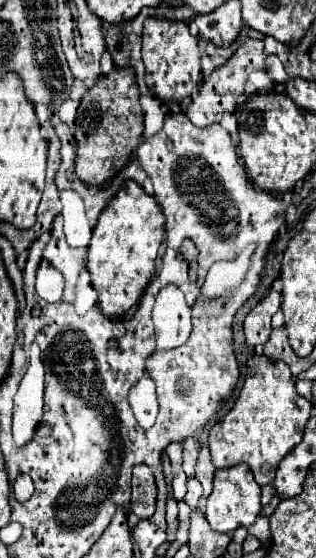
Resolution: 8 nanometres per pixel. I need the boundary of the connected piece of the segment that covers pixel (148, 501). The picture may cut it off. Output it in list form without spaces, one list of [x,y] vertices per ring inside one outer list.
[[[136,465],[132,475],[132,499],[130,509],[138,519],[148,519],[154,515],[156,507],[156,479],[148,465]]]

